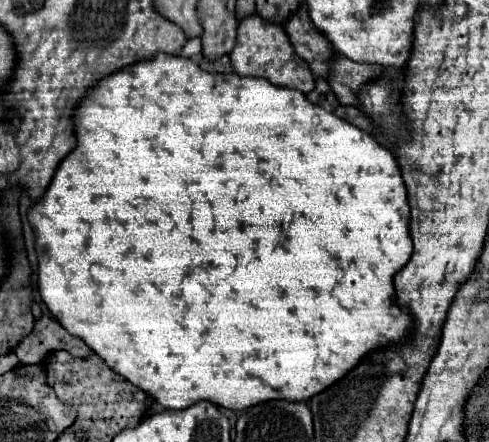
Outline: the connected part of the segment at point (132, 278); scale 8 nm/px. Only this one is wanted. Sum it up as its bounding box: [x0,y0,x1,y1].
[28,54,413,410]

